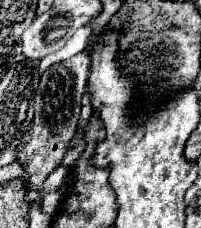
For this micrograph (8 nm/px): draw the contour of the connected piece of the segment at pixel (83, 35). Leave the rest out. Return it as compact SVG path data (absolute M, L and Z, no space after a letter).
M89 22L79 28L75 34L67 40L66 44L57 52L51 53L42 58L38 63L39 73L43 73L51 66L61 63L75 54L82 52L86 46L88 37L91 35Z

